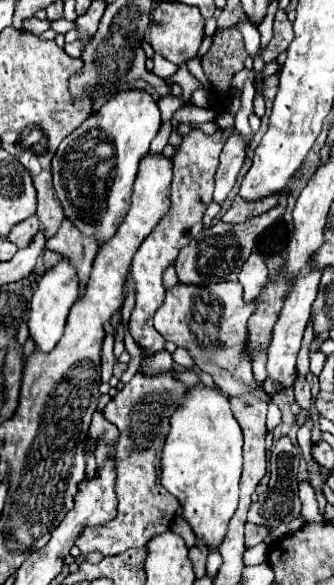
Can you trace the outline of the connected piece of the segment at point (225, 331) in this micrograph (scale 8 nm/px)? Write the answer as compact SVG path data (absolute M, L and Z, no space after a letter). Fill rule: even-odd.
M225 281L211 283L211 287L177 283L165 291L165 301L155 311L153 325L167 341L187 349L195 359L195 365L209 373L225 395L233 397L245 393L245 389L257 387L253 385L249 361L241 361L241 341L245 341L245 325L253 309L255 303L245 305L245 301L241 301L239 283Z

